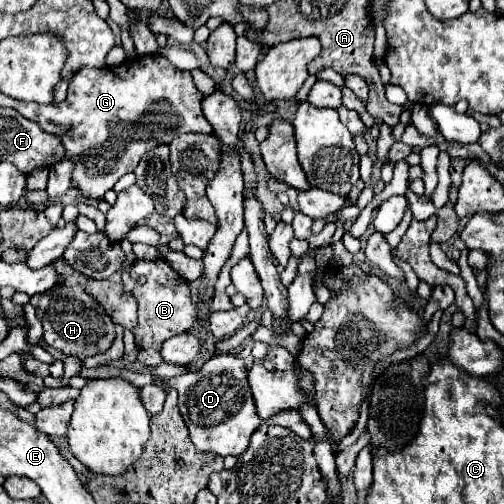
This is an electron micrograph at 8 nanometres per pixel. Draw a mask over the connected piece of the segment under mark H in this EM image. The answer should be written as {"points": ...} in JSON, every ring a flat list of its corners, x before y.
{"points":[[54,261,52,267,60,273,60,277,64,279,64,285,56,287,44,295,30,297,30,303,36,307,36,317,40,319,42,327,44,327,46,343,52,345,54,349,58,349,66,355,78,357,78,359,106,353,116,337,116,331,114,331,114,323,104,313,104,309,100,309,100,305,96,305,84,293,82,285,88,279,80,277,80,273,76,273,74,269,68,269,68,265,64,265,64,261]]}

